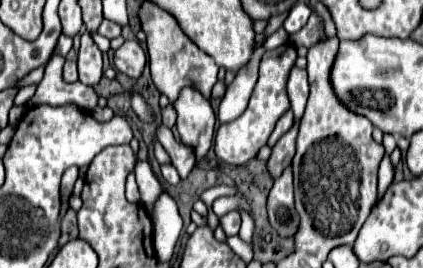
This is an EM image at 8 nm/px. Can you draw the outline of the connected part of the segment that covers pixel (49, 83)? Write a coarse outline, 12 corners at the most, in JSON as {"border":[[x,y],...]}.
{"border":[[54,55],[30,105],[78,105],[92,111],[96,93],[62,79]]}

